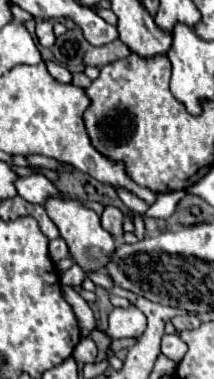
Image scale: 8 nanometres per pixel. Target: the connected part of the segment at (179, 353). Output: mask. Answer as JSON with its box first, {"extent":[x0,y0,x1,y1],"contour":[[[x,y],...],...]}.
{"extent":[161,332,187,362],"contour":[[[175,332],[173,334],[165,334],[161,338],[161,354],[167,356],[169,360],[179,362],[185,356],[185,352],[187,352],[187,346]]]}

